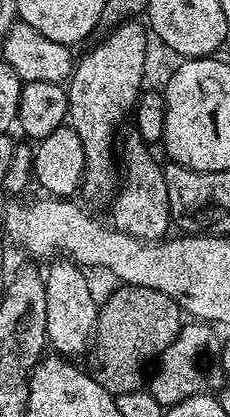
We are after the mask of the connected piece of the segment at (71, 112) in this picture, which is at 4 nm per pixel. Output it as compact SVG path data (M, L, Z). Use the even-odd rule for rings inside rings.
M128 21L126 23L120 23L118 27L110 28L106 32L107 35L103 40L100 41L99 44L96 45L95 48L92 49L91 52L88 53L84 59L80 58L78 62L75 64L74 71L71 72L71 77L69 82L66 84L67 89L67 118L69 120L69 126L74 129L77 133L77 137L81 137L81 145L85 145L85 157L87 158L87 169L83 173L83 183L85 187L88 187L91 191L107 191L110 192L112 190L111 182L116 182L117 179L117 159L111 156L111 146L115 143L115 127L119 127L123 123L123 118L130 116L132 112L134 112L135 105L139 101L139 96L141 92L144 90L145 84L143 84L143 74L147 71L147 35L149 39L149 31L146 26L142 22L139 21Z

